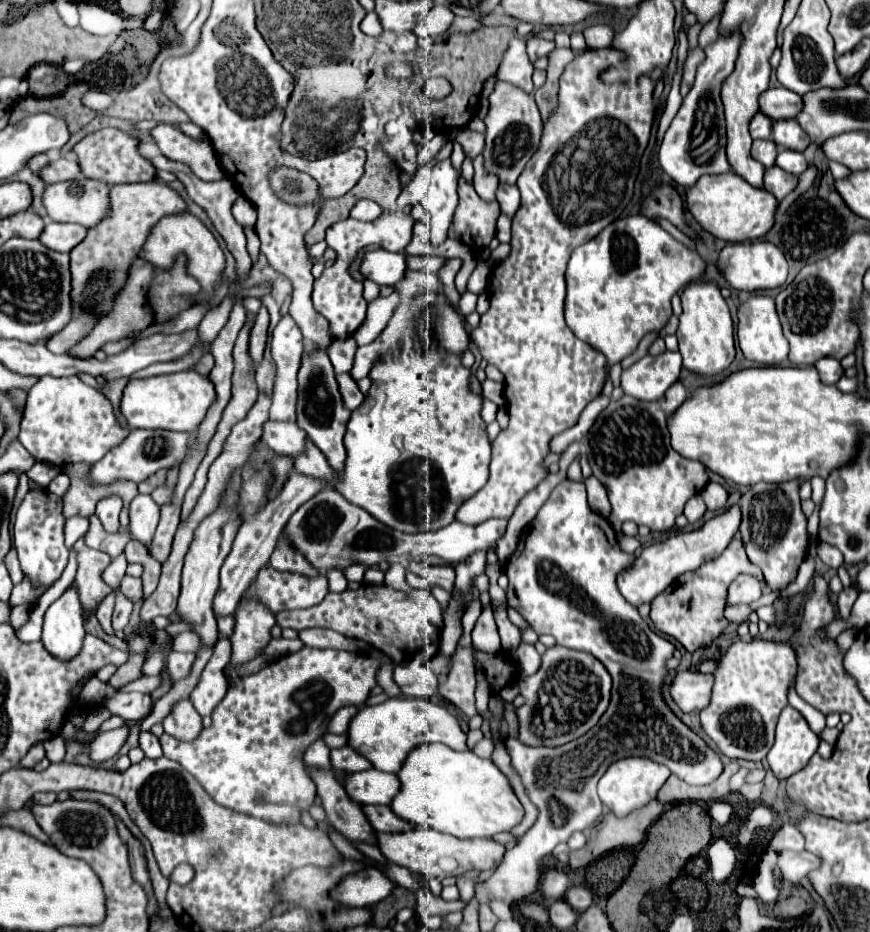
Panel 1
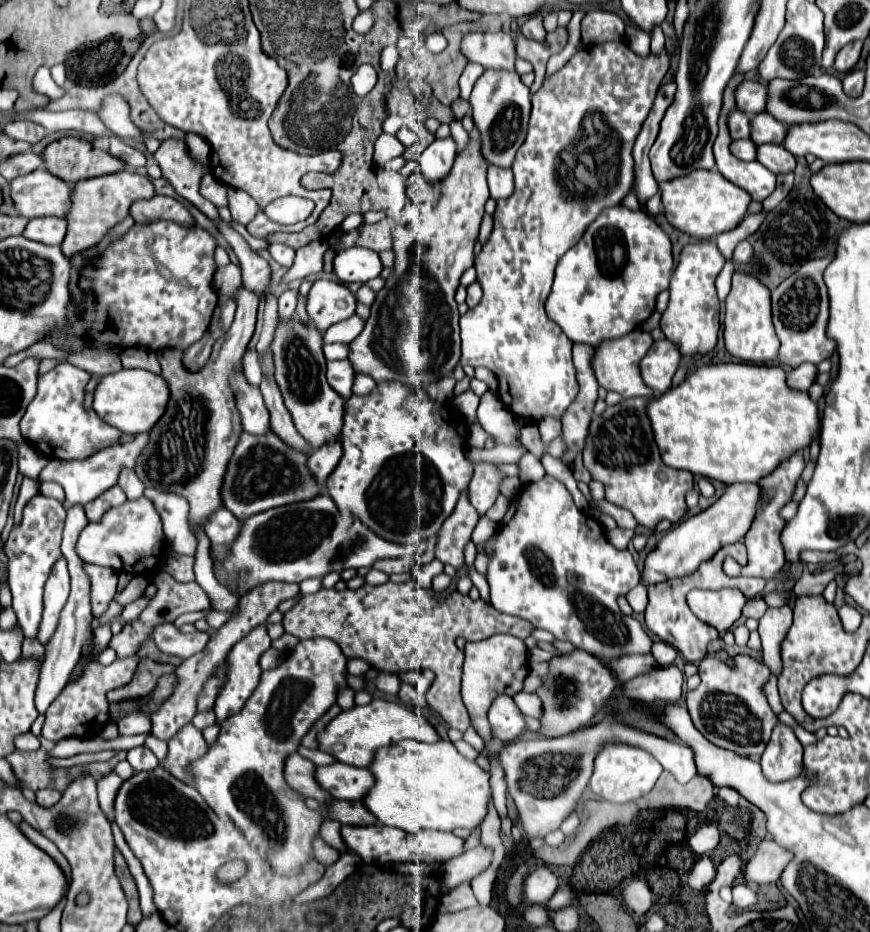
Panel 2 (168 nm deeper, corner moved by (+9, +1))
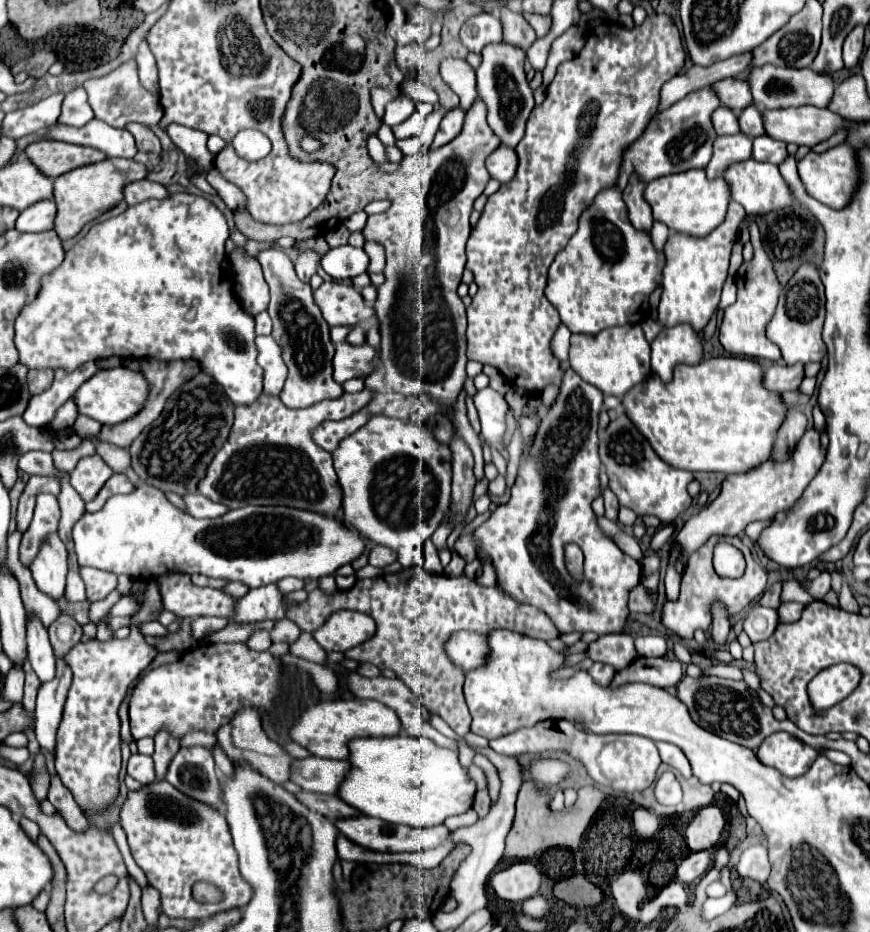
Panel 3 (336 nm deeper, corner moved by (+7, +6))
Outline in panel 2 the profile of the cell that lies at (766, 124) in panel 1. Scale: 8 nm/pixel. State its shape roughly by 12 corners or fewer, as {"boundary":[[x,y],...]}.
{"boundary":[[740,110],[728,114],[732,140],[750,138],[750,118]]}

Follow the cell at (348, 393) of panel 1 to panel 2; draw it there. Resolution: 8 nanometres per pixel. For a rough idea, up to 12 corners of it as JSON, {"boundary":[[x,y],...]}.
{"boundary":[[348,360],[328,362],[328,384],[352,396],[354,368]]}

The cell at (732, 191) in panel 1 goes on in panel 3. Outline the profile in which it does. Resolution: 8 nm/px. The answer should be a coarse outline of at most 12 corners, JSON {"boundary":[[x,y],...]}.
{"boundary":[[688,169],[650,181],[654,219],[708,235],[726,217],[730,185]]}

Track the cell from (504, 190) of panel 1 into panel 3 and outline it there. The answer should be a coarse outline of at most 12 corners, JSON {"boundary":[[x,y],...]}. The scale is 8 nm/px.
{"boundary":[[500,145],[486,159],[490,177],[508,183],[518,165],[516,151]]}

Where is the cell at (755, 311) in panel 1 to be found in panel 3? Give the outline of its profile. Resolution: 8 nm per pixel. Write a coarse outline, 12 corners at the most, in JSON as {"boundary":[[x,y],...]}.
{"boundary":[[750,223],[752,261],[736,273],[738,299],[724,309],[722,347],[780,361],[768,341],[780,283]]}

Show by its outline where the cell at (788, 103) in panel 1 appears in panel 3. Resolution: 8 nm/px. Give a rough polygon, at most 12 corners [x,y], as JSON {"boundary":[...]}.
{"boundary":[[728,77],[714,83],[722,105],[740,113],[752,103],[750,85]]}

